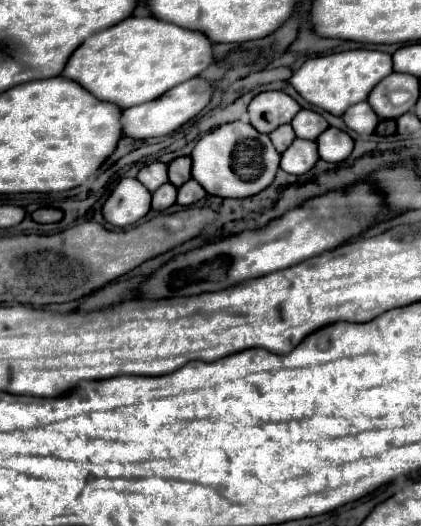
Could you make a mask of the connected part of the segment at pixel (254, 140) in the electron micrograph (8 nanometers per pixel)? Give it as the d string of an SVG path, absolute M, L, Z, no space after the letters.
M231 121L205 133L191 153L193 179L209 193L217 197L251 197L271 185L279 169L281 155L275 151L269 135L259 133L251 123Z

